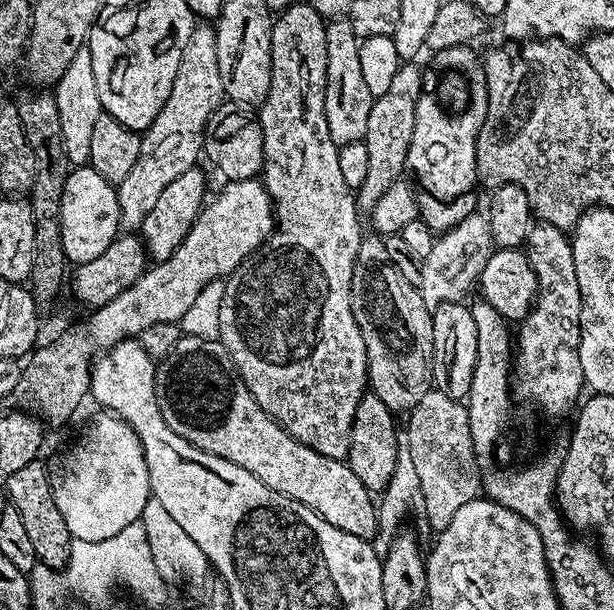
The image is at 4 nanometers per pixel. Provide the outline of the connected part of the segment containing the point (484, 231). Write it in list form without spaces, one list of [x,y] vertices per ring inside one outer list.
[[[478,211],[469,213],[460,223],[435,236],[432,252],[429,253],[428,259],[420,263],[422,274],[416,277],[416,288],[431,311],[440,305],[465,302],[470,288],[472,290],[475,288],[484,263],[488,263],[495,244],[490,234],[490,218],[483,214],[481,217],[480,213]]]

